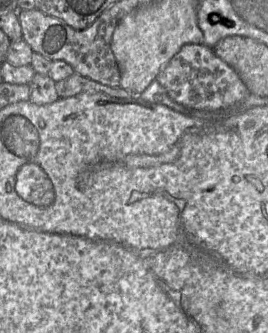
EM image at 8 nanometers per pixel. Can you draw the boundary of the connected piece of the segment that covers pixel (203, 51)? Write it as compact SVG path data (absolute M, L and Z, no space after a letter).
M185 44L156 77L168 96L187 108L221 110L243 101L250 91L237 72L204 44Z

